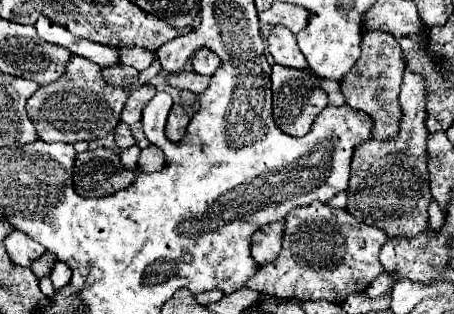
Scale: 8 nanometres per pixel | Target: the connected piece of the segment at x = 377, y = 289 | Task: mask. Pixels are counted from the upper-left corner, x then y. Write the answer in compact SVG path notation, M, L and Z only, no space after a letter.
M384 272L384 274L380 276L380 280L374 280L374 282L370 284L370 288L366 290L366 294L368 294L368 296L382 296L382 294L386 294L386 292L392 288L392 282L394 282L394 280L390 280L390 274Z

